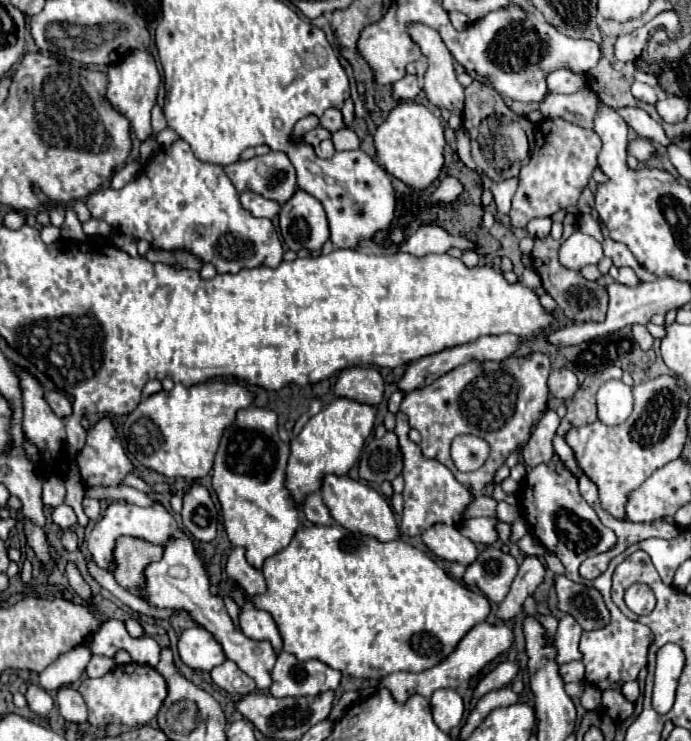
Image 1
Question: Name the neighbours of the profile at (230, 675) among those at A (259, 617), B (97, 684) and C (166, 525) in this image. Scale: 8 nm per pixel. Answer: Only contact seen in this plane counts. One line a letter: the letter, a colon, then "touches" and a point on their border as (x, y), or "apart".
A: apart
B: apart
C: touches (244, 672)

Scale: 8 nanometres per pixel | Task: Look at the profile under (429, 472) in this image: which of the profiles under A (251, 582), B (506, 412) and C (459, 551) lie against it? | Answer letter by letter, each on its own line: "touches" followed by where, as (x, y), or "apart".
A: apart
B: touches (448, 469)
C: touches (440, 523)

